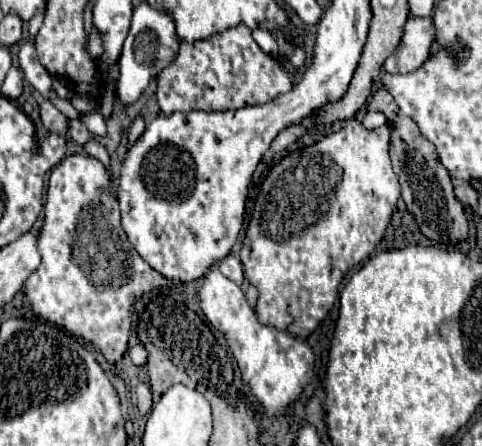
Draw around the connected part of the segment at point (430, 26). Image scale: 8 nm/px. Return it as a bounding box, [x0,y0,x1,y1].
[383,16,435,74]

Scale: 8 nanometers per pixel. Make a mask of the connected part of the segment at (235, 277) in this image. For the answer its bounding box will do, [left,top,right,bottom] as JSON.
[219,254,243,284]

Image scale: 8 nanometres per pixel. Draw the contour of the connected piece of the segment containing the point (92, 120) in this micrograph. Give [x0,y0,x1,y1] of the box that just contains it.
[81,112,107,136]

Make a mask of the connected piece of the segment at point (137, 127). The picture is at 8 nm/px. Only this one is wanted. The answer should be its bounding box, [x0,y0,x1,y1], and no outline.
[129,116,145,146]

